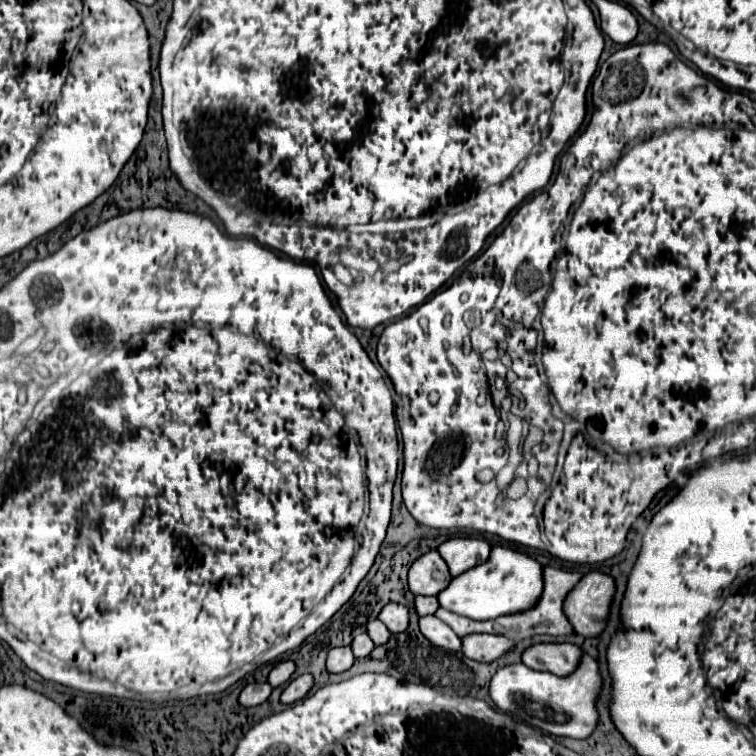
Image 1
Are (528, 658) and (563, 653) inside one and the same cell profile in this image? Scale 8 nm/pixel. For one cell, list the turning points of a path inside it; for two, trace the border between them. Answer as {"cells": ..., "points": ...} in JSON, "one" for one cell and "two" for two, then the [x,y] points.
{"cells":"one","points":[[555,652]]}

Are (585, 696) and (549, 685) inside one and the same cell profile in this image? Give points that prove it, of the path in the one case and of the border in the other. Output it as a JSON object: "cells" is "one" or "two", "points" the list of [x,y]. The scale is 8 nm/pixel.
{"cells":"one","points":[[568,692]]}

